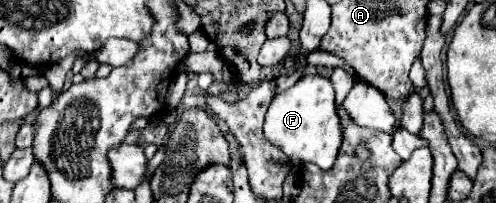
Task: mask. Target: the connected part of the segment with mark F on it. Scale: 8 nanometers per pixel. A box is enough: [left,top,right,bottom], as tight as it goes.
[264,75,342,169]

